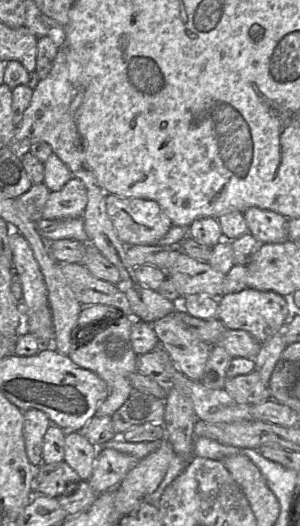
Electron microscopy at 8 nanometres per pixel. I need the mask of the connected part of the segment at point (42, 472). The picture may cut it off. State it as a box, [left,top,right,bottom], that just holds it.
[34,460,81,497]

